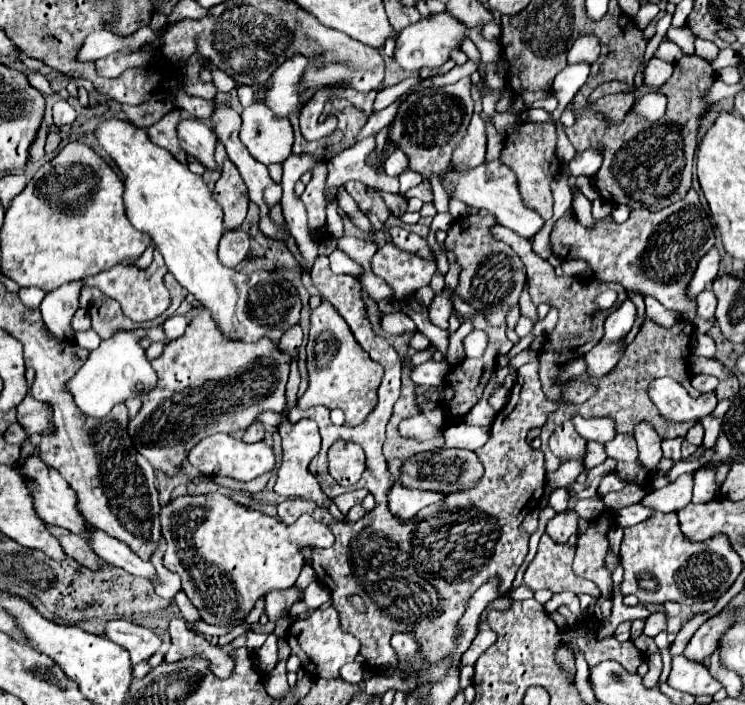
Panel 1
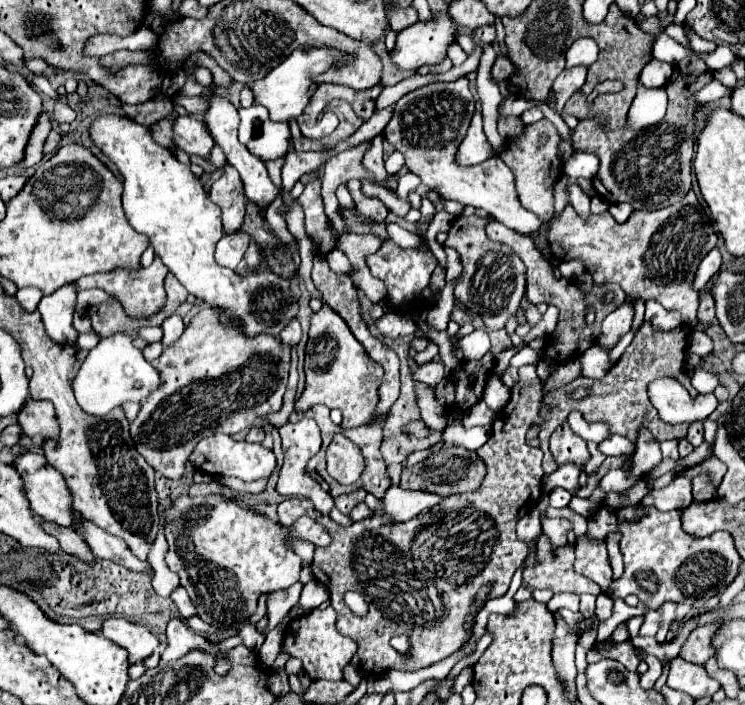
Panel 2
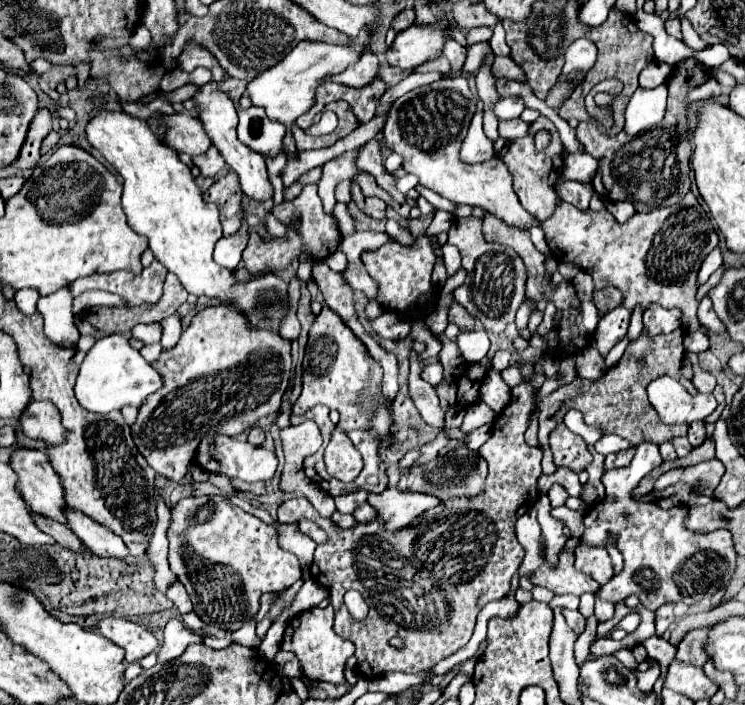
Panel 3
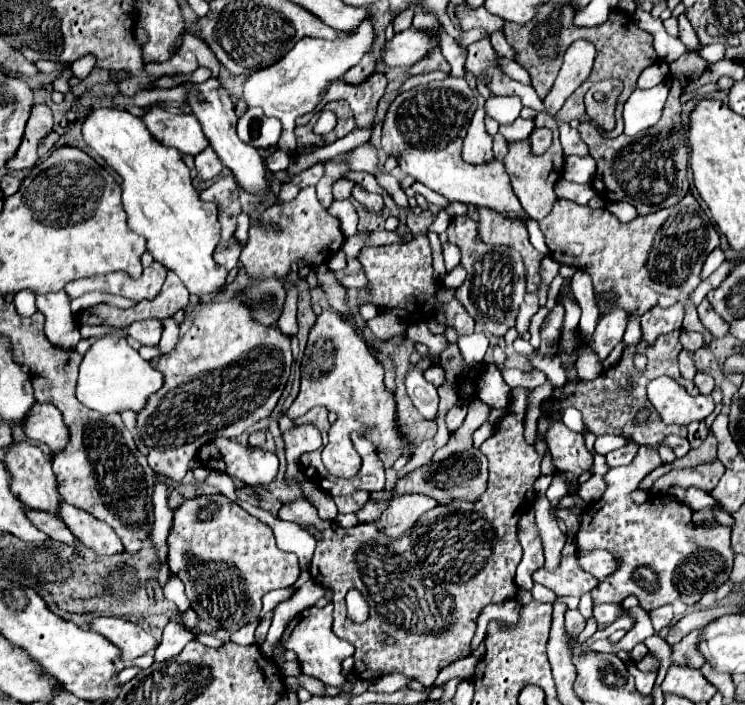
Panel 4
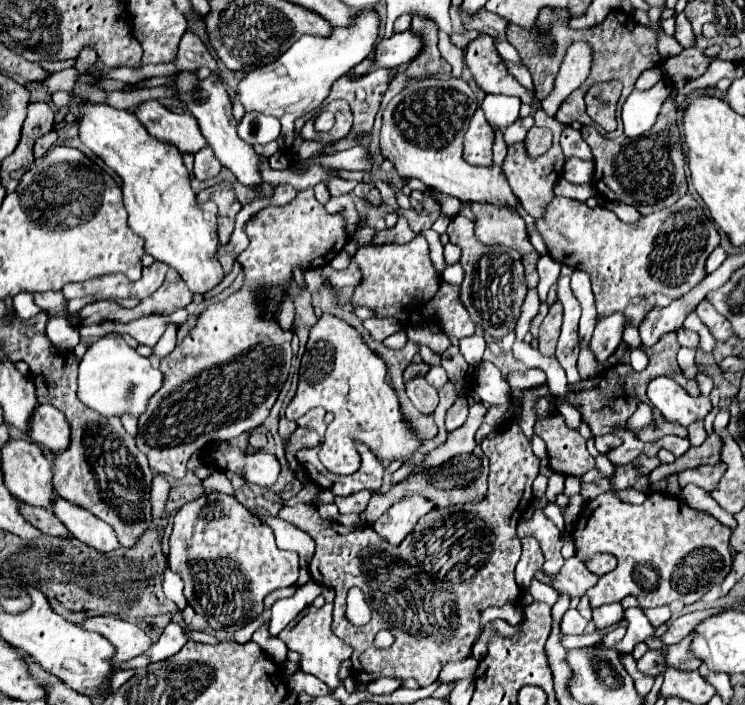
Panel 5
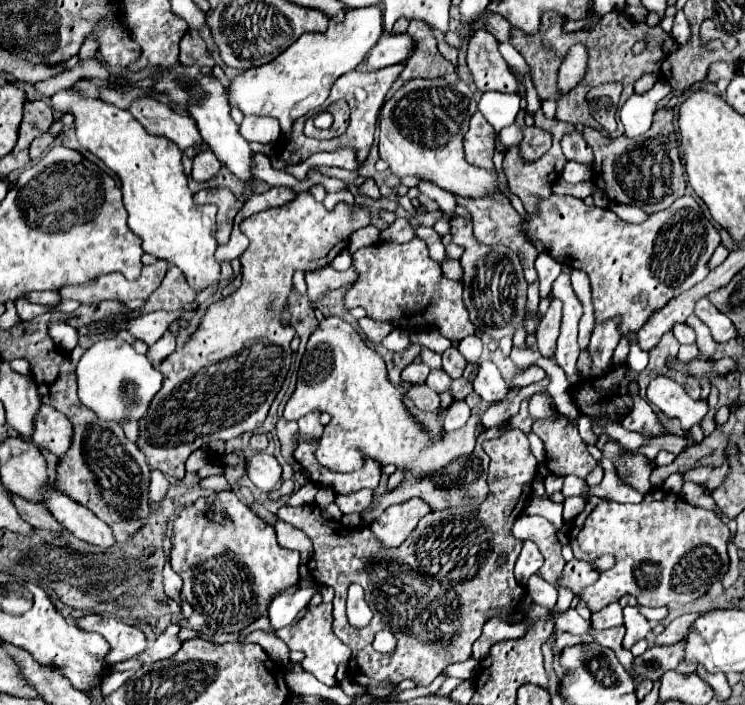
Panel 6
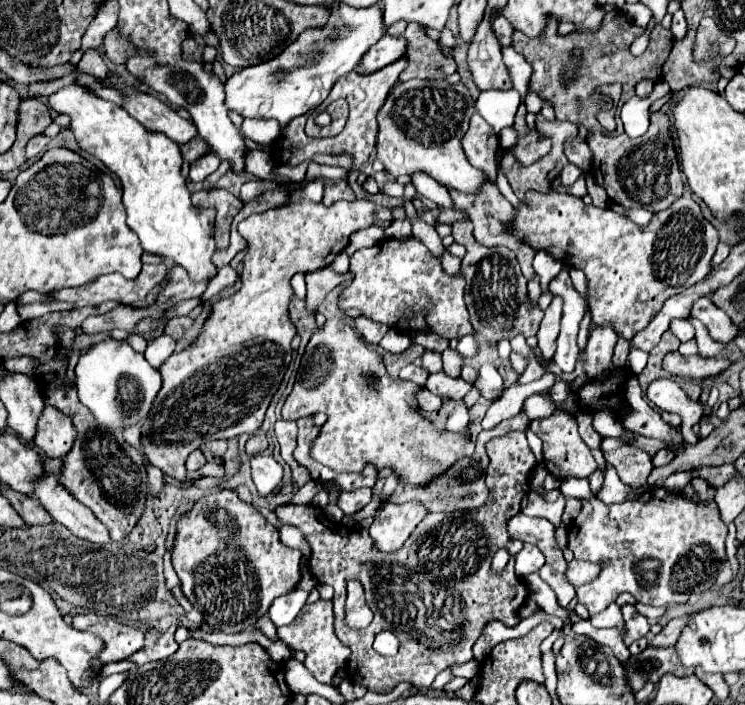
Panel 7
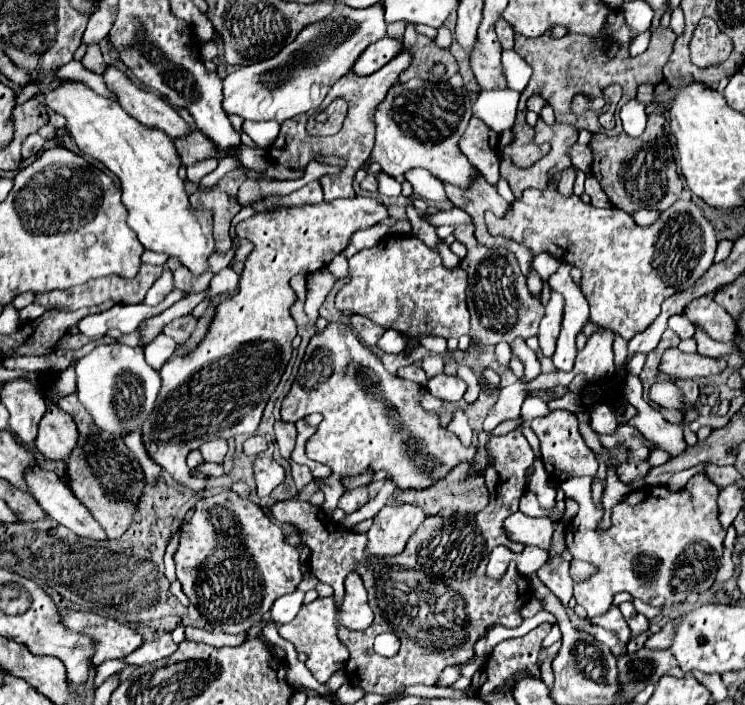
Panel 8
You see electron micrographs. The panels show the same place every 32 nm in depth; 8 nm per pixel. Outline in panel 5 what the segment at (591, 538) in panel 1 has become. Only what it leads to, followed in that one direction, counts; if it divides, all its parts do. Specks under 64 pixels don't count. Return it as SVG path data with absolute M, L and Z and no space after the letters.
M596 554L596 556L592 556L592 558L584 560L584 562L598 576L602 576L604 572L610 572L610 568L616 566L616 558L612 554Z

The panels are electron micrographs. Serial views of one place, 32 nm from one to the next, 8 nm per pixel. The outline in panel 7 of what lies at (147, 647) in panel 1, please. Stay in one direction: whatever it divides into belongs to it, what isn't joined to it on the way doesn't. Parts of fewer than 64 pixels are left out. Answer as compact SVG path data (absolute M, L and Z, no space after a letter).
M74 614L70 616L70 626L82 632L92 632L104 642L104 648L98 654L100 664L112 660L124 660L144 646L144 634L138 632L138 628L118 624L110 616Z

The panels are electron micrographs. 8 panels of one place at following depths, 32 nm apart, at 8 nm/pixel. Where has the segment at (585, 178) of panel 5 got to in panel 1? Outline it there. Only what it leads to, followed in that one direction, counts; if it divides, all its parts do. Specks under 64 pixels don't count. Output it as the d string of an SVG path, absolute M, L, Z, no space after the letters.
M584 150L584 152L578 152L568 164L568 172L572 178L578 178L578 176L586 176L586 178L592 178L596 176L598 168L602 164L602 156L600 152L596 150Z

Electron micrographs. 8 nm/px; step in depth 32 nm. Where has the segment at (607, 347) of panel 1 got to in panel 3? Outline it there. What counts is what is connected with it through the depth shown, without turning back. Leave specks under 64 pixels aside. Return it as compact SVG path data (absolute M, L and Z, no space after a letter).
M586 346L584 350L578 352L576 368L578 368L578 376L586 380L596 380L606 372L604 358L592 346Z

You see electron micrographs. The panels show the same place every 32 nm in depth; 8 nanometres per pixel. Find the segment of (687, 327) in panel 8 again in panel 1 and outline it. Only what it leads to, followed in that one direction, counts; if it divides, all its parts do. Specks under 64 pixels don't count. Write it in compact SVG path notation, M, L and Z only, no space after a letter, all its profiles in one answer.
M696 332L694 334L694 340L692 340L692 354L694 356L706 356L706 358L714 358L714 340L708 336L708 334L700 334Z

